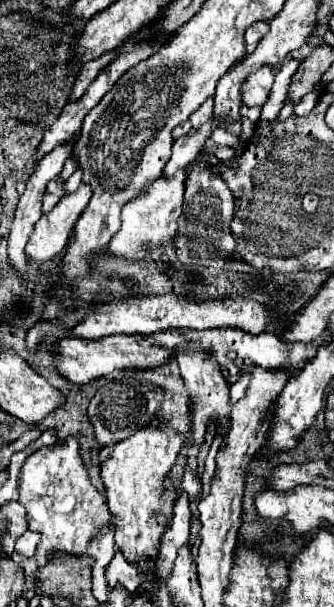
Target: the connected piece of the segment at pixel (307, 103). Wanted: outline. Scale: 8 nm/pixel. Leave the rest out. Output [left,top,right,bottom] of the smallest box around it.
[294,92,317,116]

